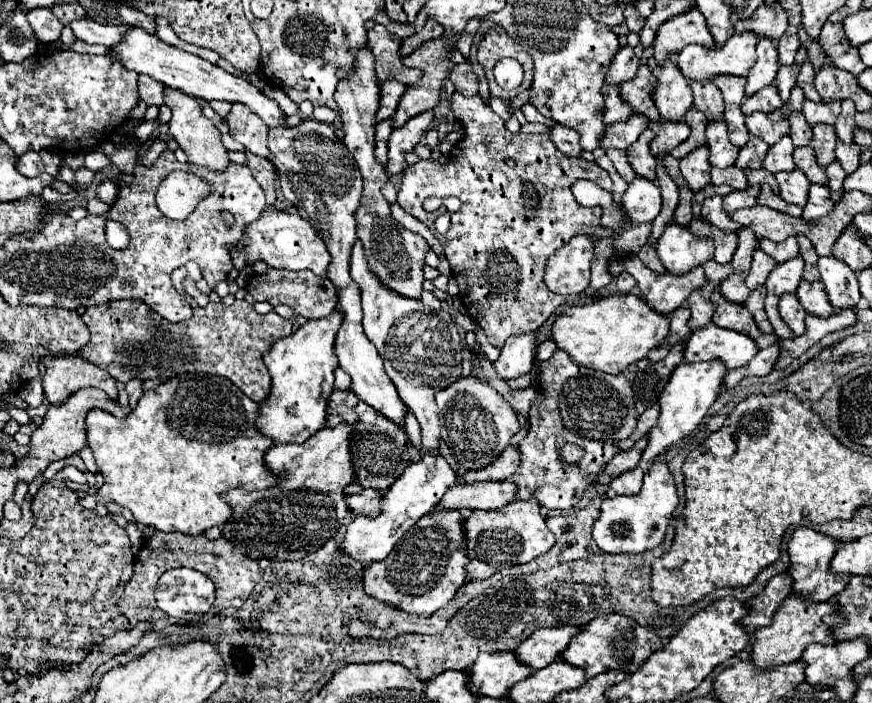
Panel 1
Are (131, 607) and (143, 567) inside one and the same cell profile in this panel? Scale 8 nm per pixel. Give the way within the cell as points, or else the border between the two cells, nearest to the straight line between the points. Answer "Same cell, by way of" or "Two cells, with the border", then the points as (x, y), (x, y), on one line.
Same cell, by way of (145, 589)

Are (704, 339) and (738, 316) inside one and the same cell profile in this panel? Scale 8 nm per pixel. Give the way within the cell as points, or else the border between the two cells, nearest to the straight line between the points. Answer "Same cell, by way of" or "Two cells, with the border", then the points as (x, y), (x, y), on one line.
Two cells, with the border (712, 322), (718, 327), (739, 331), (741, 334), (748, 335), (756, 343), (758, 350)

